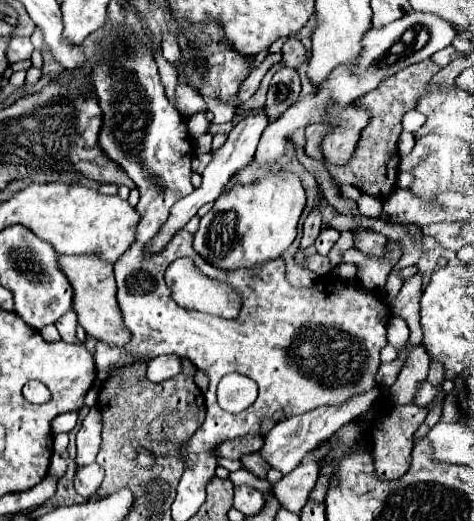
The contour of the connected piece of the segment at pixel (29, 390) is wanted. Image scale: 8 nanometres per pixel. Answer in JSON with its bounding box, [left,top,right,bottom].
[22,380,51,404]

